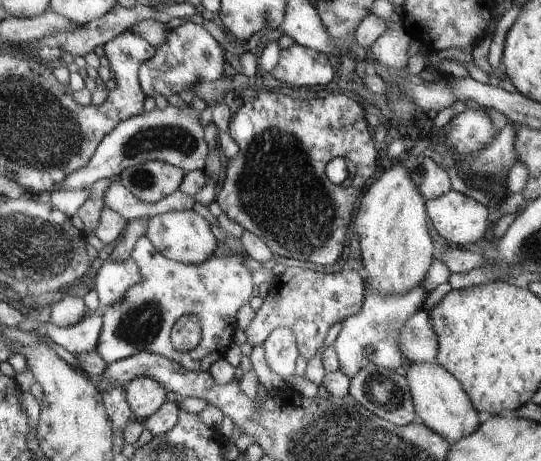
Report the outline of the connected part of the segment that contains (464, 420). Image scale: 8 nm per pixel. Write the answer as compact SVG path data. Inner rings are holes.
M417 362L410 364L405 377L409 382L414 408L423 425L430 426L435 433L442 434L452 445L478 431L481 424L479 411L470 400L462 382L450 370L438 363Z

